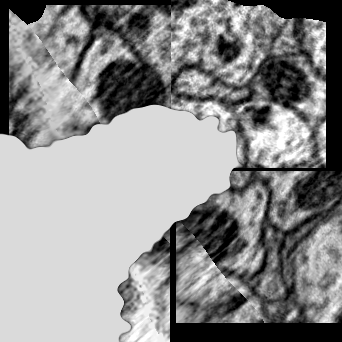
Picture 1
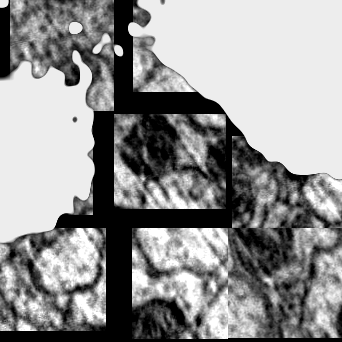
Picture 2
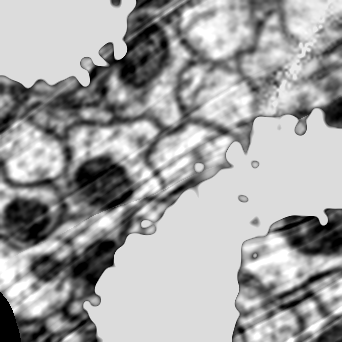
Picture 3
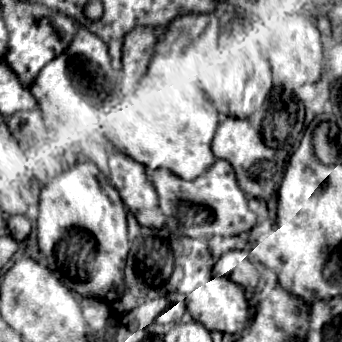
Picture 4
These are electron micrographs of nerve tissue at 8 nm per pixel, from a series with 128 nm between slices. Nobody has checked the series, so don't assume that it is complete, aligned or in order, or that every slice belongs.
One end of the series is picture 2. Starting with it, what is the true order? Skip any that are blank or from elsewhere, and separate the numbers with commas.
2, 3, 1, 4

